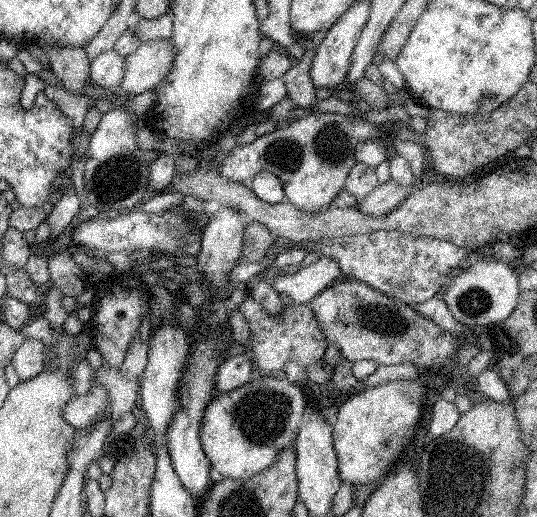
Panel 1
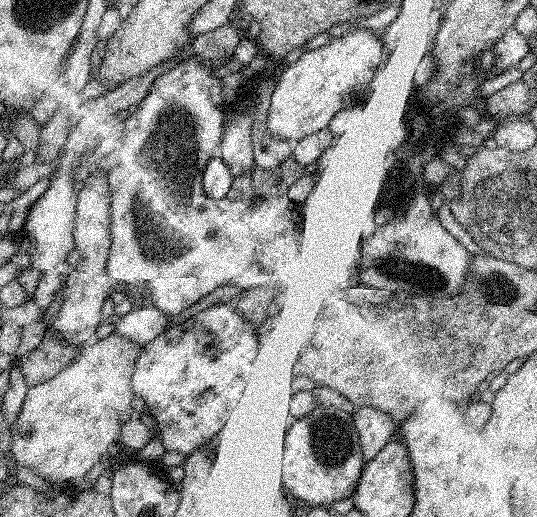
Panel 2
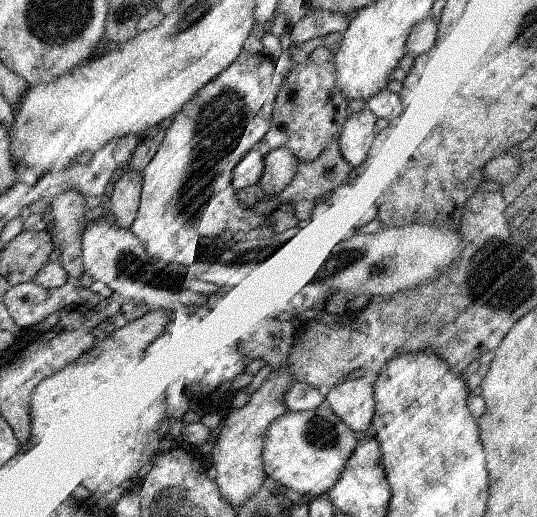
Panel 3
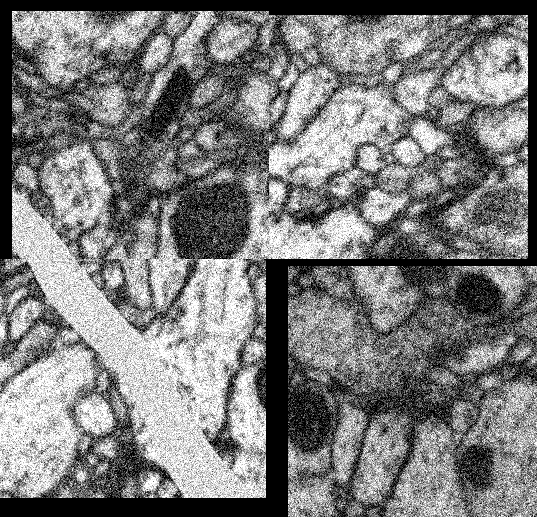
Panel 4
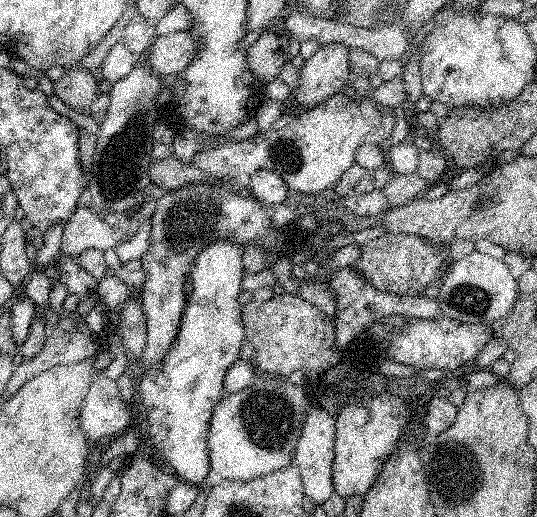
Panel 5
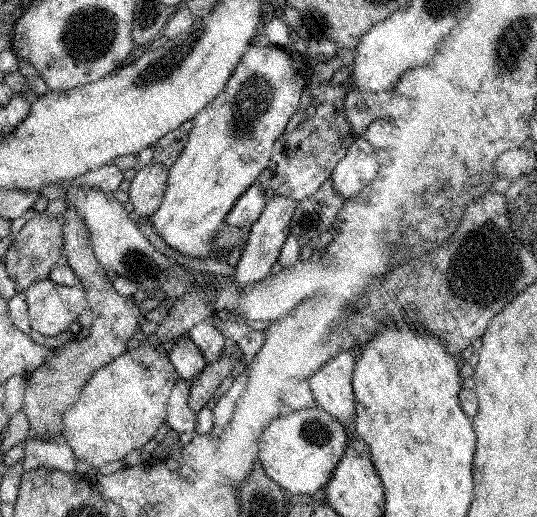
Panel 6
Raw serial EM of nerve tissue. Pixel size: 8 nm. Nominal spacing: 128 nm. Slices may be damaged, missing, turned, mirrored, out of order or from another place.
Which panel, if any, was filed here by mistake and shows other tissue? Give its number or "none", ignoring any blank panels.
none

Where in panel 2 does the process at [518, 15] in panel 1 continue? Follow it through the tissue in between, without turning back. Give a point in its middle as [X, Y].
[510, 50]

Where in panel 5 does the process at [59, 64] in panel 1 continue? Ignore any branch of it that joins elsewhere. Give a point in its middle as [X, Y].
[78, 89]

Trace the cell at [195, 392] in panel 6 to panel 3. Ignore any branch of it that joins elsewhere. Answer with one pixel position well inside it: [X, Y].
[262, 338]

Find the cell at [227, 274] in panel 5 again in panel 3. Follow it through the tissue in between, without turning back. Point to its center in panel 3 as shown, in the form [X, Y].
[208, 362]

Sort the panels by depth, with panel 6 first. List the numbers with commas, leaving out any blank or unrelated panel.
6, 3, 2, 4, 5, 1

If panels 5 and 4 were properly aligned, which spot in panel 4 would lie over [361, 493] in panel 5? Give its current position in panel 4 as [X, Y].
[387, 494]

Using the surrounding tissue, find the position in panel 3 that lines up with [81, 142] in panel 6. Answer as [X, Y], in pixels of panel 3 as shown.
[70, 139]

